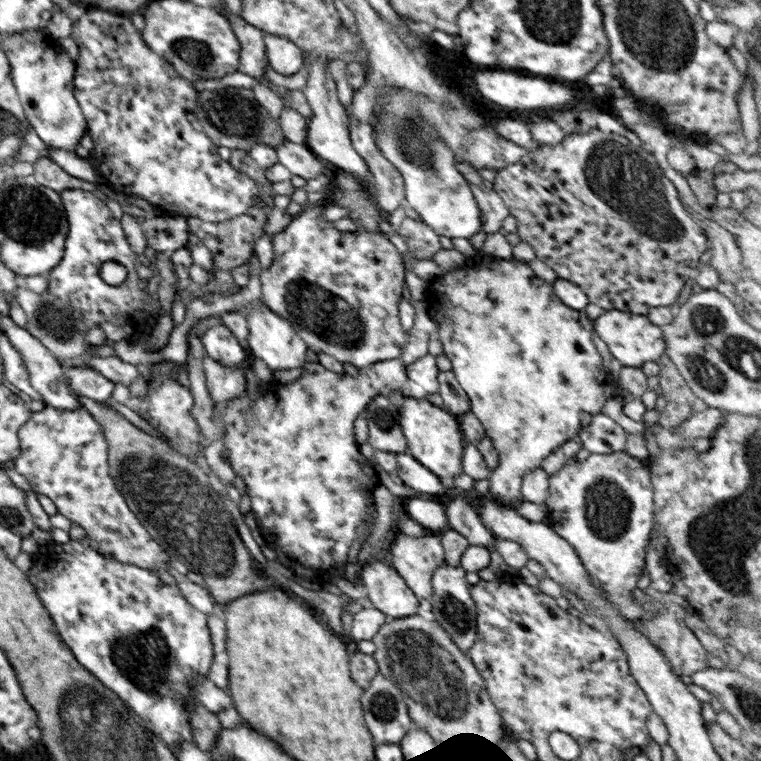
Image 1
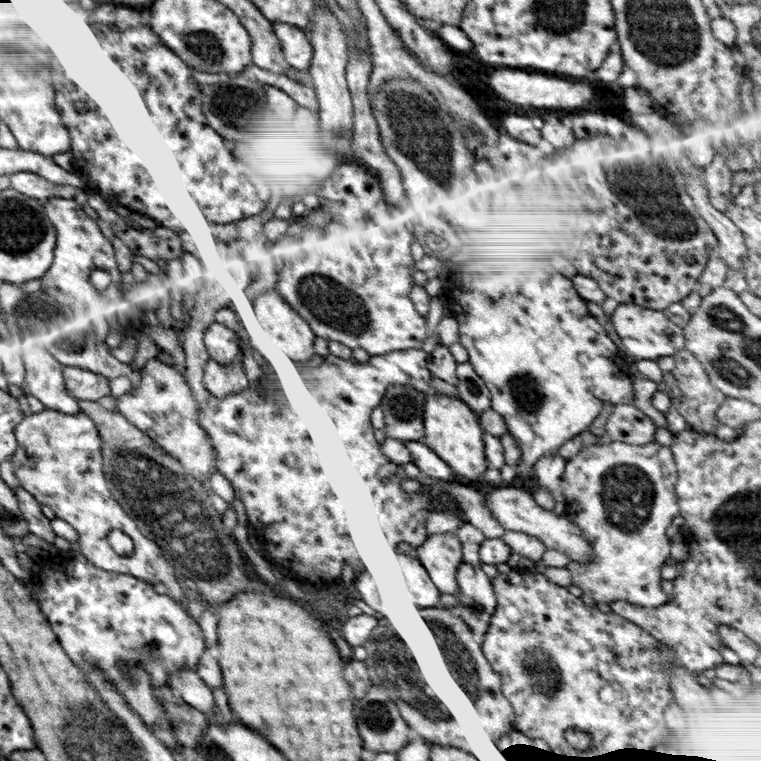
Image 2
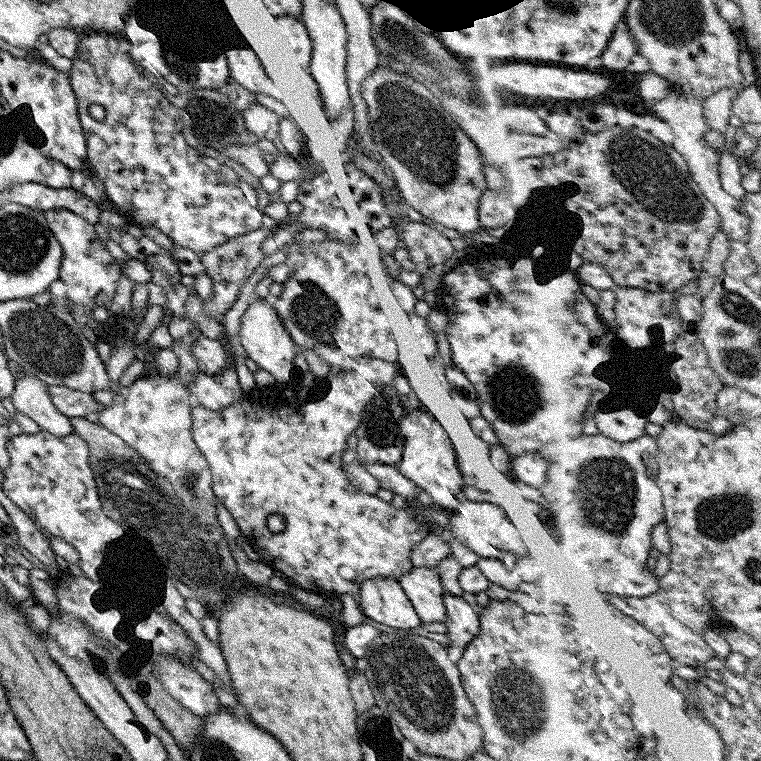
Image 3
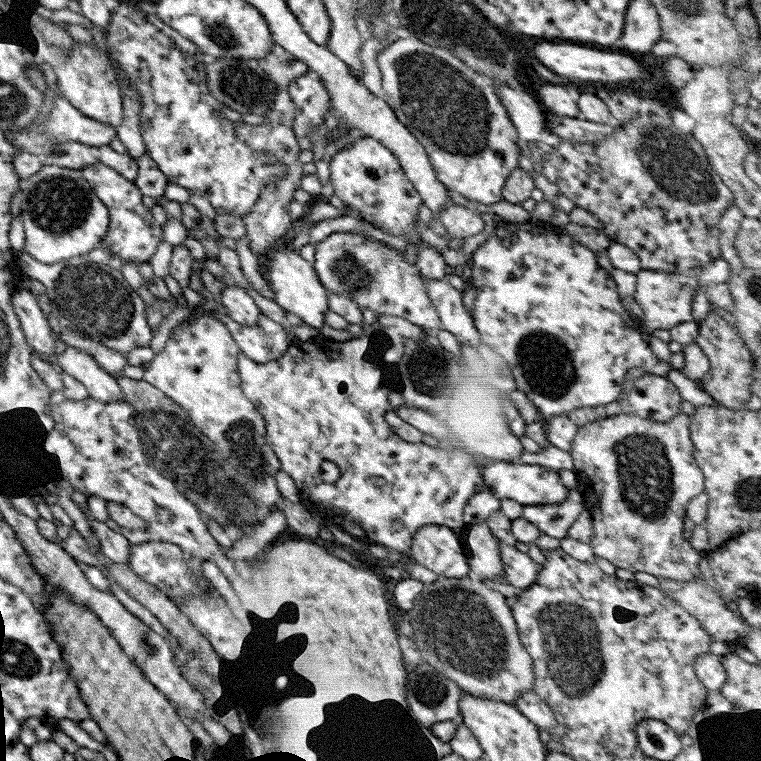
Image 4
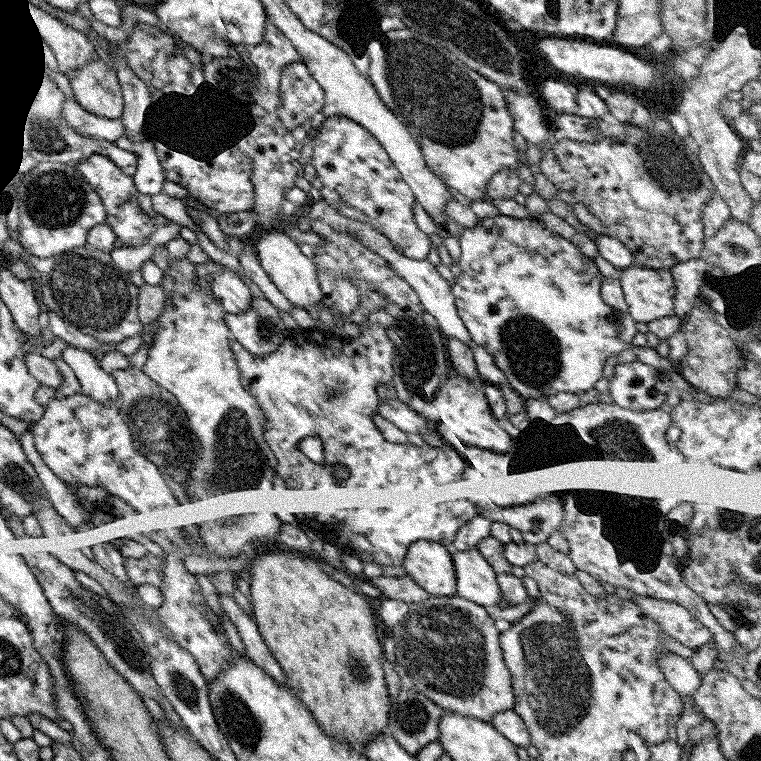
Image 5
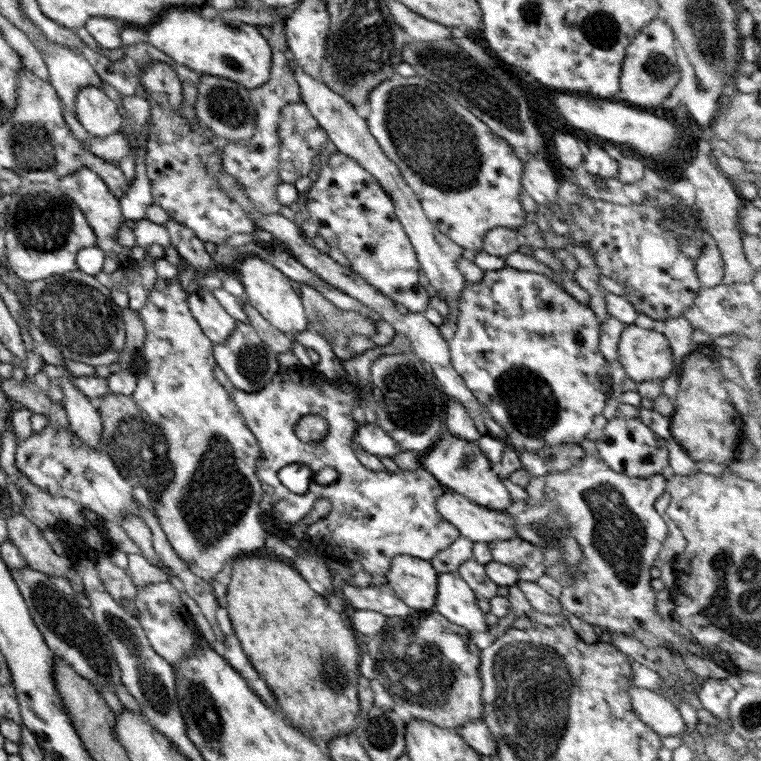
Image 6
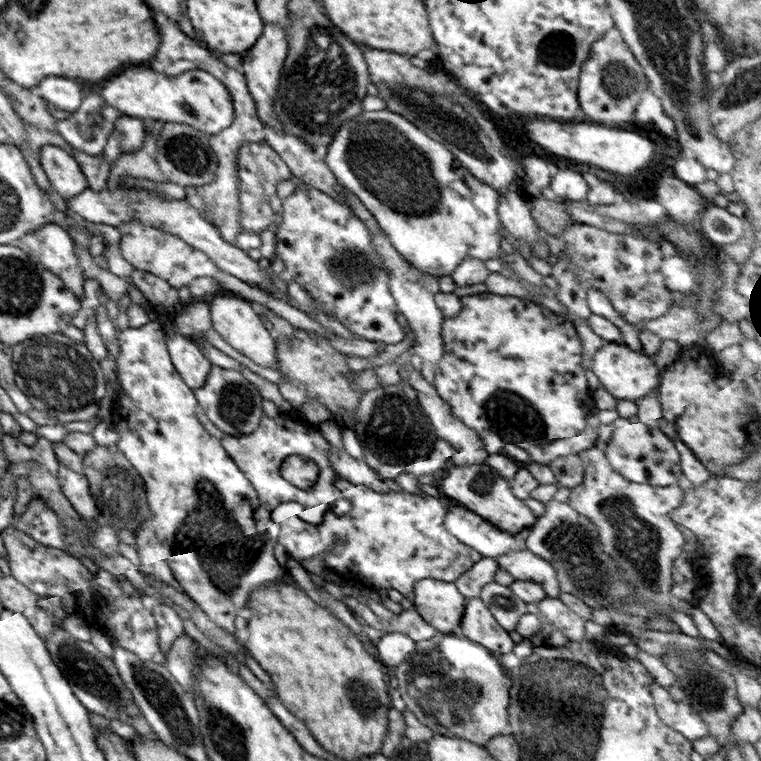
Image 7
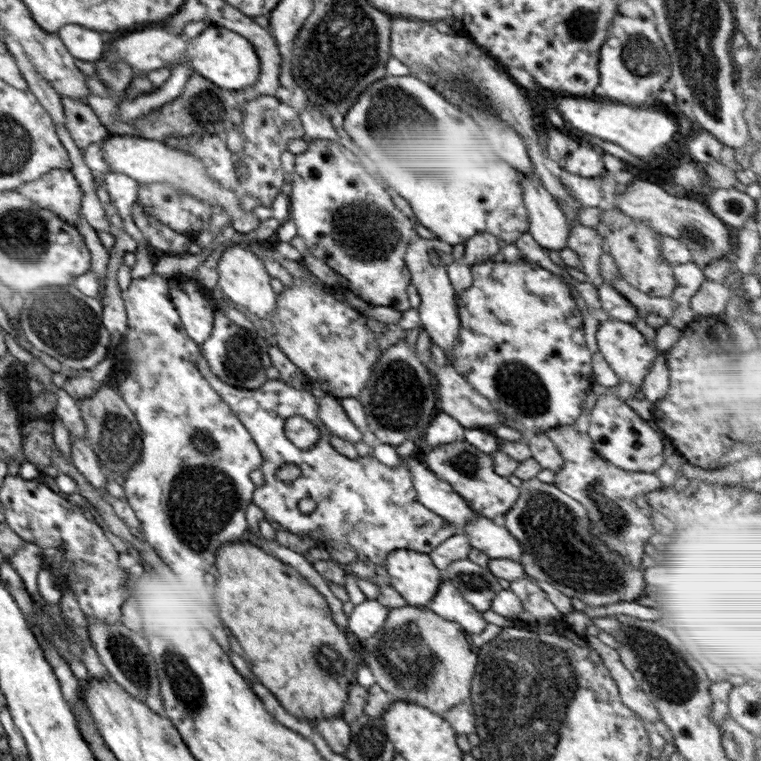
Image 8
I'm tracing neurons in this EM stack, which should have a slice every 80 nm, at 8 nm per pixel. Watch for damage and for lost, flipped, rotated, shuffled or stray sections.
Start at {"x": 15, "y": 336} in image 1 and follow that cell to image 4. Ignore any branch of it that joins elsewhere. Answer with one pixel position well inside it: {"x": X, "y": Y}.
{"x": 102, "y": 387}

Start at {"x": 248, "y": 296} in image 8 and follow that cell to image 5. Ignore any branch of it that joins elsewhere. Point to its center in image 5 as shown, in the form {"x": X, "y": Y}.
{"x": 295, "y": 275}

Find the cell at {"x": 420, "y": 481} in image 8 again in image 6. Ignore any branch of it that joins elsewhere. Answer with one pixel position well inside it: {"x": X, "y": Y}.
{"x": 477, "y": 523}

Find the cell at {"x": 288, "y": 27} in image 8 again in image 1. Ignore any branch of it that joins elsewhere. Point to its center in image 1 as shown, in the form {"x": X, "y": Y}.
{"x": 285, "y": 58}

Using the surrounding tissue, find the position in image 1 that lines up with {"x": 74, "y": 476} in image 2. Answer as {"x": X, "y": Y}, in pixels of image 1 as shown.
{"x": 75, "y": 473}

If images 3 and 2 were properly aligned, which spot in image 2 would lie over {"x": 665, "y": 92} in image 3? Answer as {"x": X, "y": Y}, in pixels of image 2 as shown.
{"x": 656, "y": 109}

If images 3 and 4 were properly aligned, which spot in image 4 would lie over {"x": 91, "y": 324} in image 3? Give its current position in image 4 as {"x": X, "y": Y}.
{"x": 136, "y": 281}

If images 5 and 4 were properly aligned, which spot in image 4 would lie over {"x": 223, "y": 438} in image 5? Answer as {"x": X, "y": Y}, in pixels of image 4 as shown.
{"x": 233, "y": 444}

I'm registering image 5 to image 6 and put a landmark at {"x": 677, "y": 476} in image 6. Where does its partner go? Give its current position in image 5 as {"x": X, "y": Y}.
{"x": 685, "y": 410}

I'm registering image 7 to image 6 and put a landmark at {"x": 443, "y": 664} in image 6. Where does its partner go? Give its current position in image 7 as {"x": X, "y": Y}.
{"x": 471, "y": 686}

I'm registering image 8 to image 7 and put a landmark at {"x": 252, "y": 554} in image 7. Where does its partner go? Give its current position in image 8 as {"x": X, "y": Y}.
{"x": 225, "y": 517}

